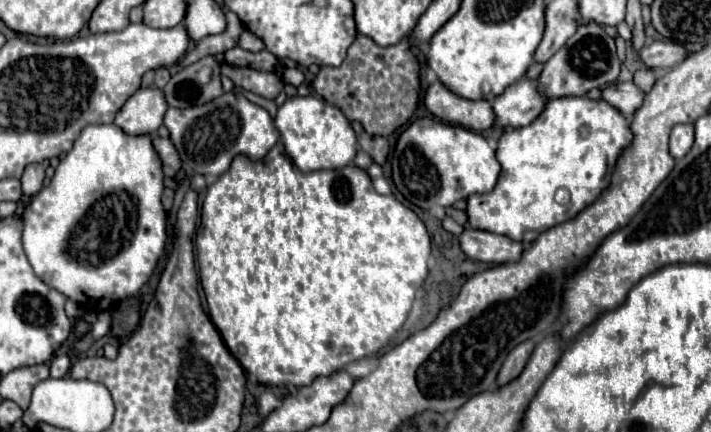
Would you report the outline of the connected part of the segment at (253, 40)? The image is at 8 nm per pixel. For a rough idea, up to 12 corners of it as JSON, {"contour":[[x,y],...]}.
{"contour":[[243,31],[239,47],[253,51],[265,49],[263,41],[251,31]]}

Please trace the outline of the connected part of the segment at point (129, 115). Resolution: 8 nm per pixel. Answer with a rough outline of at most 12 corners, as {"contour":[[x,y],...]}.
{"contour":[[139,89],[113,123],[127,135],[151,135],[161,127],[163,91]]}

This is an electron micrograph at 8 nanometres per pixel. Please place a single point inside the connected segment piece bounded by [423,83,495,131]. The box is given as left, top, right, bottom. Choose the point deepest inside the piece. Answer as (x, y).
(478, 115)

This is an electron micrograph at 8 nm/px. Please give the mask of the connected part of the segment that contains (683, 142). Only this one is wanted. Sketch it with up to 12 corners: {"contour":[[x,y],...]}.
{"contour":[[675,125],[669,153],[681,159],[693,147],[693,125]]}

